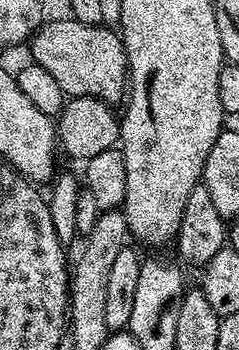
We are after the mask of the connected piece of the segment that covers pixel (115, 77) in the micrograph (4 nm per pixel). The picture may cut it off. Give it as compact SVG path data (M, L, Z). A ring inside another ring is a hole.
M74 18L48 19L30 41L30 59L45 66L68 97L96 96L106 104L118 105L129 88L127 51L118 31L110 32L103 24L86 24Z

